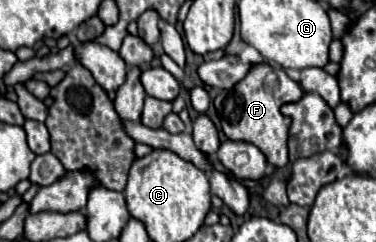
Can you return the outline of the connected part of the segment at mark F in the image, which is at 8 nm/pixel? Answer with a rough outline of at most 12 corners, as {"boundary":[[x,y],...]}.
{"boundary":[[253,66],[213,100],[229,140],[255,144],[283,168],[289,118],[303,90],[283,70]]}

